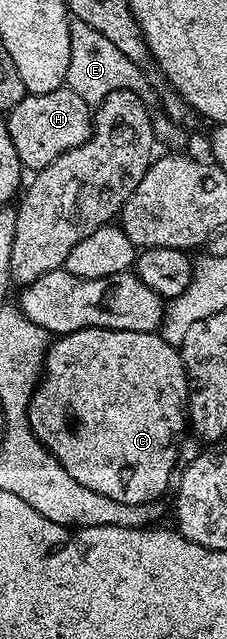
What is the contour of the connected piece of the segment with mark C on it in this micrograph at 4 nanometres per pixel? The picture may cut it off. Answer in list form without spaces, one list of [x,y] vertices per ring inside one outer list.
[[[90,327],[90,328],[89,328],[89,329],[81,329],[81,330],[80,330],[80,331],[78,331],[78,332],[77,332],[77,333],[69,333],[69,334],[68,334],[68,335],[60,335],[60,336],[58,336],[58,338],[56,338],[56,339],[55,339],[55,340],[54,340],[54,342],[52,342],[52,343],[51,343],[51,344],[50,344],[50,346],[48,346],[48,349],[47,349],[47,358],[46,358],[46,360],[45,360],[45,370],[44,370],[44,372],[43,372],[43,374],[42,374],[42,376],[41,376],[41,378],[40,378],[40,381],[39,381],[39,386],[38,386],[38,387],[36,387],[36,388],[35,388],[35,392],[34,392],[34,393],[33,393],[33,397],[32,397],[32,398],[31,398],[31,404],[30,404],[30,405],[29,405],[29,409],[28,409],[28,410],[27,410],[27,427],[28,427],[28,428],[29,428],[29,431],[32,431],[32,433],[33,433],[33,434],[35,434],[35,435],[32,435],[32,436],[34,436],[34,438],[35,438],[35,439],[36,439],[36,440],[37,440],[37,441],[38,441],[38,442],[39,442],[39,443],[40,443],[40,444],[41,444],[41,445],[45,445],[45,446],[46,446],[46,447],[47,447],[47,448],[48,448],[48,449],[49,449],[49,453],[53,453],[53,457],[57,457],[57,461],[61,461],[61,465],[65,465],[65,473],[69,473],[69,477],[73,477],[73,481],[77,481],[77,482],[78,482],[78,483],[80,483],[80,484],[81,484],[81,485],[85,485],[85,489],[93,489],[93,493],[97,493],[97,494],[98,494],[98,495],[100,495],[100,496],[101,496],[101,497],[109,497],[109,498],[110,498],[110,499],[112,499],[112,500],[113,500],[113,501],[121,501],[121,502],[122,502],[122,503],[124,503],[124,504],[125,504],[125,505],[146,505],[146,504],[149,504],[149,503],[153,503],[153,502],[156,502],[156,500],[158,500],[158,499],[159,499],[159,498],[160,498],[160,497],[163,497],[163,496],[159,496],[159,495],[163,495],[163,494],[165,494],[165,493],[166,493],[166,491],[167,491],[167,486],[169,486],[169,487],[168,487],[168,491],[169,491],[169,488],[170,488],[170,487],[171,487],[171,486],[172,486],[172,483],[173,483],[173,475],[172,475],[172,479],[171,479],[171,470],[173,470],[173,469],[174,469],[174,467],[175,467],[175,458],[177,458],[177,457],[178,457],[178,455],[179,455],[179,438],[181,438],[181,437],[182,437],[182,435],[183,435],[183,427],[184,427],[184,431],[185,431],[185,424],[186,424],[186,423],[187,423],[187,422],[188,422],[188,417],[187,417],[187,374],[186,374],[186,373],[185,373],[185,365],[184,365],[184,364],[183,364],[183,356],[182,356],[182,354],[180,354],[180,352],[179,352],[179,351],[178,351],[178,350],[177,350],[177,347],[176,347],[176,344],[174,344],[174,343],[166,343],[166,341],[165,341],[165,340],[164,340],[164,339],[163,339],[163,337],[162,337],[162,334],[159,334],[159,333],[148,333],[148,332],[145,332],[145,331],[110,331],[110,330],[109,330],[109,329],[101,329],[101,328],[100,328],[100,327]]]

